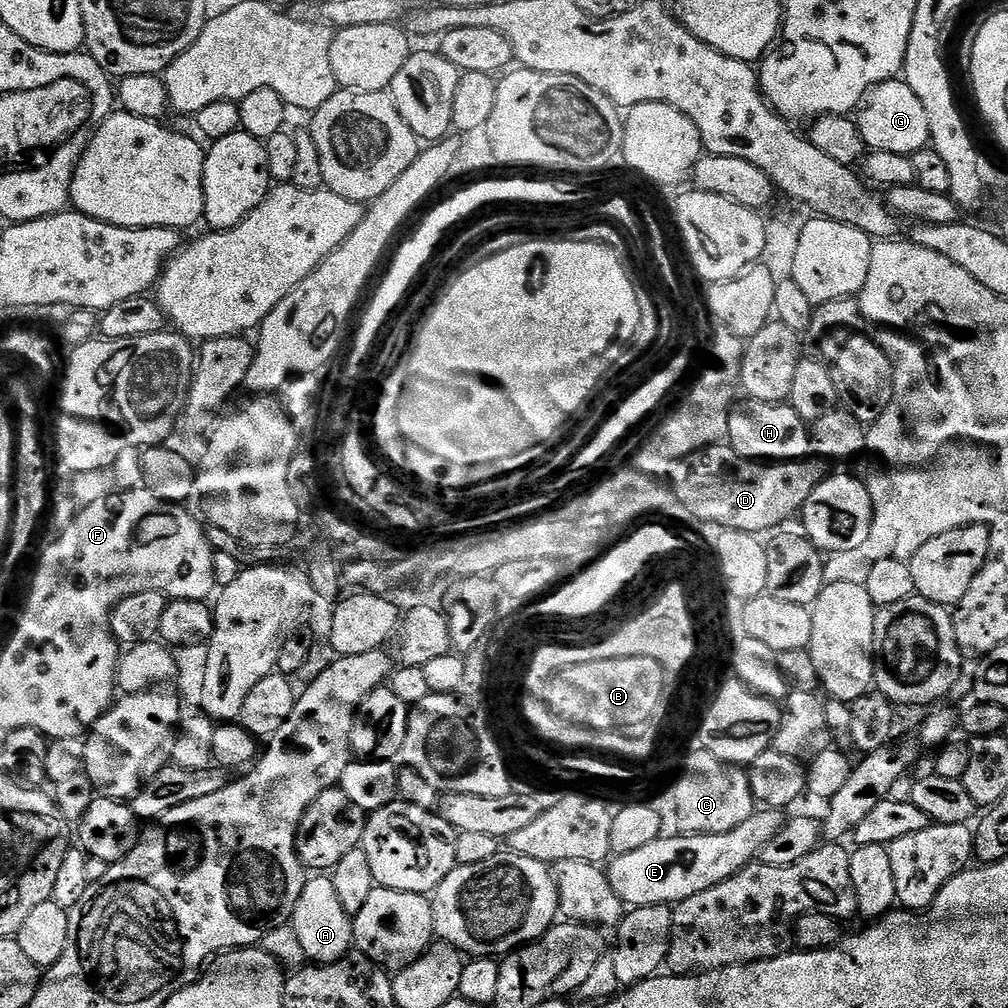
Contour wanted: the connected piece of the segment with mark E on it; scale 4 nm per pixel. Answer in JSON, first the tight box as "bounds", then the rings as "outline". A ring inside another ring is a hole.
{"bounds":[606,810,786,909],"outline":[[[757,810],[752,813],[750,818],[746,818],[746,822],[742,822],[742,826],[722,834],[710,834],[709,836],[662,834],[654,842],[650,842],[650,846],[641,846],[639,850],[613,855],[606,868],[608,881],[614,894],[618,894],[620,901],[629,909],[658,906],[659,904],[669,906],[681,904],[686,898],[694,898],[694,894],[698,894],[702,890],[710,890],[748,867],[759,857],[760,848],[766,846],[766,842],[770,842],[770,838],[774,838],[774,834],[778,834],[778,830],[782,830],[785,821],[786,816],[783,811]]]}

